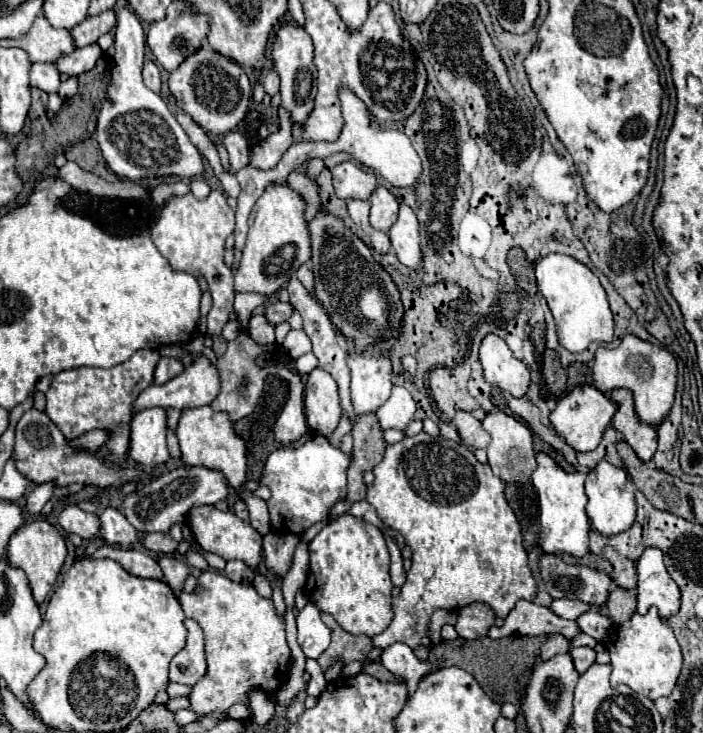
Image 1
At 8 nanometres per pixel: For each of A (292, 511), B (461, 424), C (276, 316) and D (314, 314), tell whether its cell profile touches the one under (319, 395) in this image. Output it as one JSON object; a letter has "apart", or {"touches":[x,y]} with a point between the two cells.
{"A":{"touches":[321,434]},"B":"apart","C":"apart","D":{"touches":[336,383]}}

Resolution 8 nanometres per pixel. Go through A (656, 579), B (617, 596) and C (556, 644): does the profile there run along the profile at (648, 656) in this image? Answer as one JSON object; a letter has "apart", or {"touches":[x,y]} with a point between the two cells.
{"A":{"touches":[648,610]},"B":{"touches":[626,620]},"C":"apart"}

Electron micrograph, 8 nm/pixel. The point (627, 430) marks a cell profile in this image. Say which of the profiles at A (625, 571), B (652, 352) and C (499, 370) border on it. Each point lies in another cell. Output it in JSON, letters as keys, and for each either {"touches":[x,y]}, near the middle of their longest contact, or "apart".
{"A":"apart","B":{"touches":[634,405]},"C":"apart"}

